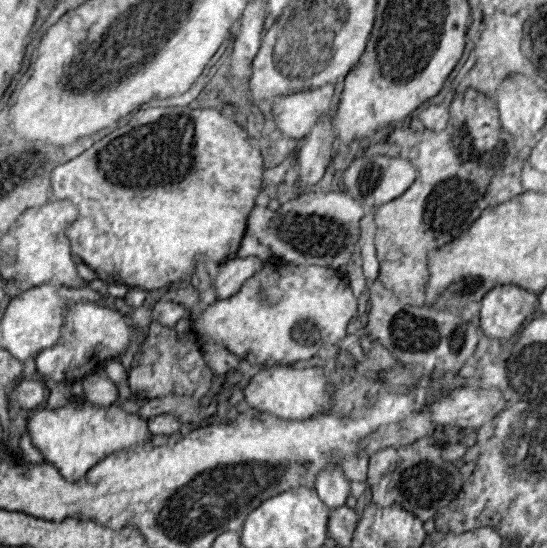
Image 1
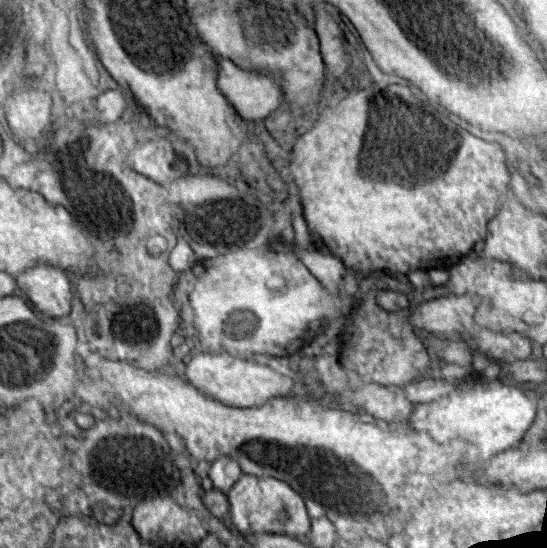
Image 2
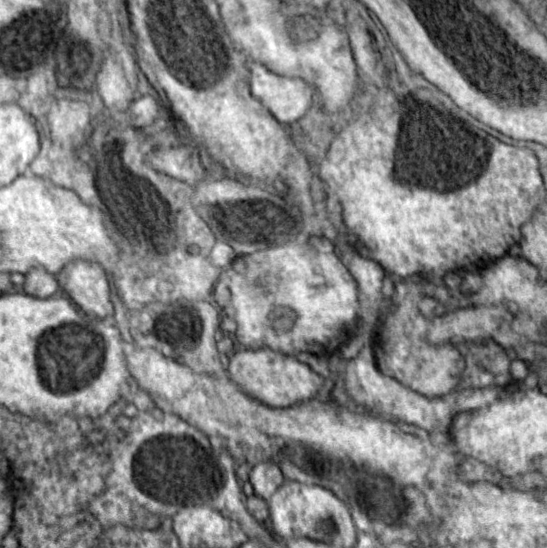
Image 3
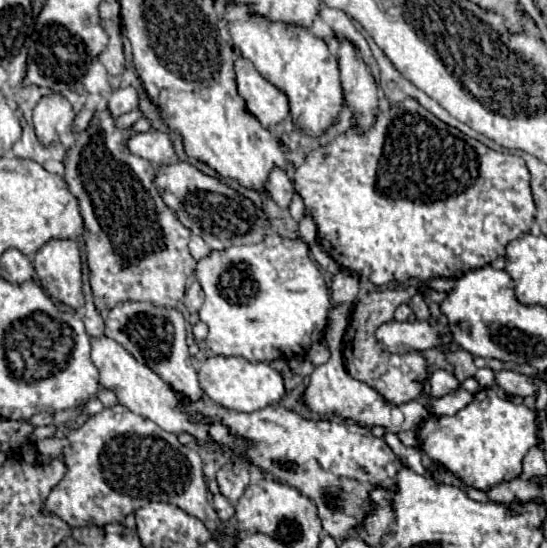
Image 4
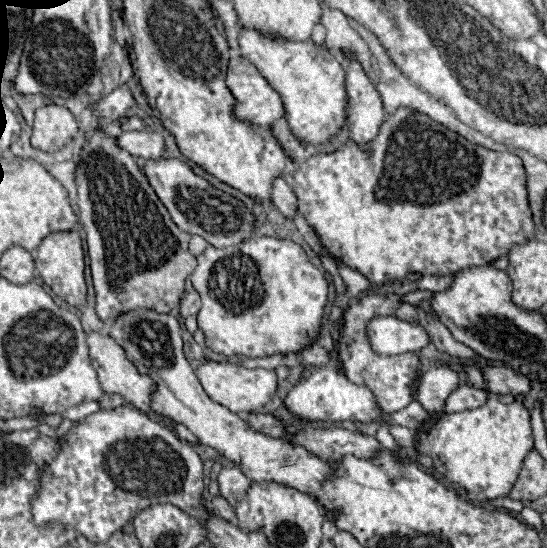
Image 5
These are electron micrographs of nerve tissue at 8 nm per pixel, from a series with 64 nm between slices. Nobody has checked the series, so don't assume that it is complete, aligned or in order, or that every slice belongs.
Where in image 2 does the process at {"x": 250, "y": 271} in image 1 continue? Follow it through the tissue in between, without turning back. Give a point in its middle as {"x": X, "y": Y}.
{"x": 328, "y": 269}

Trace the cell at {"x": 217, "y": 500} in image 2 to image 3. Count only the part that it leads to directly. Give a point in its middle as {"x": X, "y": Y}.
{"x": 256, "y": 505}

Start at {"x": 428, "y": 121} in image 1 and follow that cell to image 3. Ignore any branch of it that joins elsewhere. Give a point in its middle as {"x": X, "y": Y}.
{"x": 143, "y": 111}

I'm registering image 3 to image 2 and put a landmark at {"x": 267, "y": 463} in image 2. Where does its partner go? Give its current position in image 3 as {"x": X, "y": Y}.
{"x": 310, "y": 469}

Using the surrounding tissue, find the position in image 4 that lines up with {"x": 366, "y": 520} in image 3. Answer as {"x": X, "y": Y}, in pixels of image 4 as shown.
{"x": 331, "y": 521}

